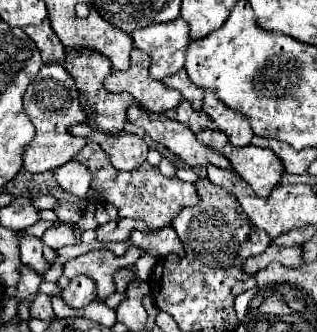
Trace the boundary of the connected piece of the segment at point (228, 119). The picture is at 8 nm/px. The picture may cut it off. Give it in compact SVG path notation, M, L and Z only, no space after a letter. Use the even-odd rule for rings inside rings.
M205 91L205 99L203 99L203 111L215 121L215 125L229 137L229 141L235 147L245 147L251 143L253 139L253 131L249 127L249 121L243 119L241 113L231 111L229 107L225 107L213 91Z

